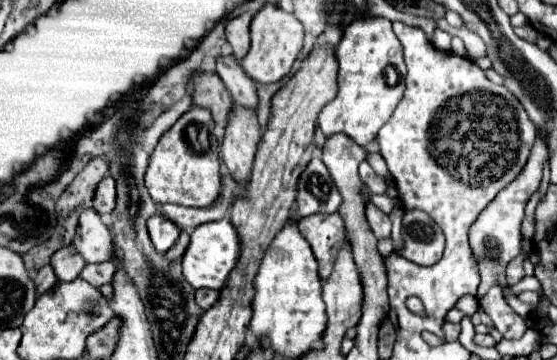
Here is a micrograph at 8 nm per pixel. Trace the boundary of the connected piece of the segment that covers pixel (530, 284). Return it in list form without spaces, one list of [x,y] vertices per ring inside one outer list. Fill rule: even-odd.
[[[525,277],[523,281],[519,281],[515,287],[509,287],[509,291],[517,297],[519,293],[523,291],[539,291],[541,289],[541,283],[537,281],[537,277]]]

